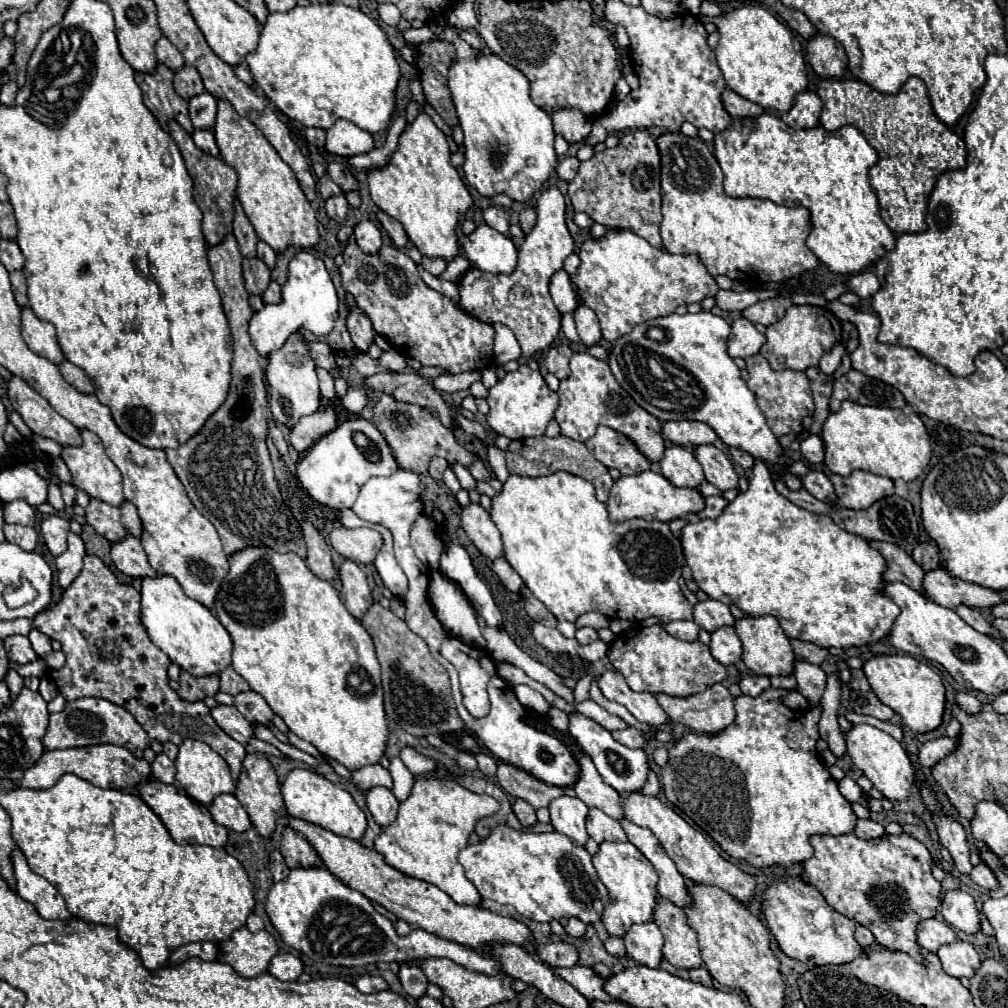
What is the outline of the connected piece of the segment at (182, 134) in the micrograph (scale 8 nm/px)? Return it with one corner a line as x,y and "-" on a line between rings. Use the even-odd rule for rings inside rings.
175,119
169,121
169,135
177,143
177,147
179,147
181,155
183,155
183,159
185,159
189,177
193,179
193,197
195,197
195,203
199,205
199,209
203,211
203,235
205,235
209,245
217,245
231,231
233,199
235,199
235,189
237,189
237,173
223,159
213,157
209,153
203,153
193,143
191,135
-
229,199
231,199
231,203
229,203
-
229,207
231,207
231,213
229,213

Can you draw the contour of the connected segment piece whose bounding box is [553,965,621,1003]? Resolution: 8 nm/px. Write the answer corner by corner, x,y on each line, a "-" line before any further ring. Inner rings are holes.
575,965
571,969
553,967
553,971
557,971
557,975
561,975
561,979
565,979
569,985
573,985
589,1001
599,999
599,1001
605,1001
605,1003
611,1003
611,1001
621,1003
619,999
613,999
609,993
605,993
605,989
603,989
605,979
599,977
593,967
581,967
581,965

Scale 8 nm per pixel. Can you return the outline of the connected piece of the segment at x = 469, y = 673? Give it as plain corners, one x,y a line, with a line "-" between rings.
447,637
447,643
441,645
441,655
459,671
463,705
467,711
475,719
489,715
491,703
487,695
487,683
497,675
495,661
491,661
489,653
469,647
457,637

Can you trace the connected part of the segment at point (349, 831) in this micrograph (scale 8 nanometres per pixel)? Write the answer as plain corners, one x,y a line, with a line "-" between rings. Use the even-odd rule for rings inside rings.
311,769
289,771
287,779
281,785
281,793
283,793
283,799
285,799
285,809
291,817
299,817
303,821
315,823
323,829
329,829
337,835
343,835
343,837
349,837
349,839
355,839
355,841
359,841
363,837
365,829
367,829
365,813
355,803
353,795
347,789
331,783
329,779
325,779
323,775
319,775

